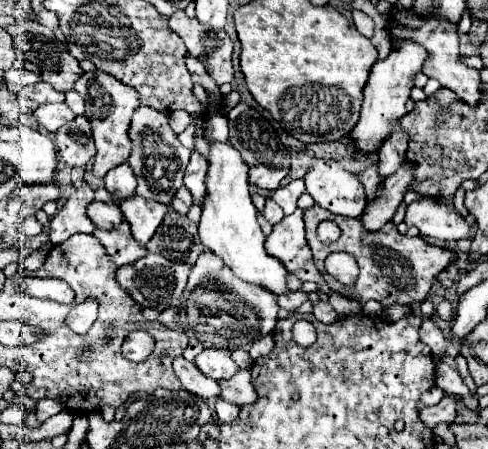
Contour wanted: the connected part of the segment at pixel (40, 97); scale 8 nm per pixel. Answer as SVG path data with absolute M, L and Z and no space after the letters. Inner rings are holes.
M38 81L36 85L30 85L30 87L24 87L18 97L24 97L24 99L30 99L30 101L36 101L36 103L62 103L64 101L64 93L60 91L54 91L48 83L44 81Z

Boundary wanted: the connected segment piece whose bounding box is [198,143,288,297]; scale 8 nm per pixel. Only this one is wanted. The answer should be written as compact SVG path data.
M212 143L210 157L208 157L208 195L202 203L202 217L198 225L202 245L224 259L224 263L246 283L254 283L266 287L276 297L286 295L286 277L288 271L278 263L278 259L270 257L262 247L262 229L256 221L256 207L248 193L248 167L242 161L240 153L232 145Z

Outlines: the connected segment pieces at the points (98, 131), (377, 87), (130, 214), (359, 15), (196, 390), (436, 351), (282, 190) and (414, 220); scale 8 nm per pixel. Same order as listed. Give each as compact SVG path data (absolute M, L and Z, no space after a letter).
M86 71L78 83L74 83L74 91L78 91L86 103L86 117L92 123L92 135L96 141L96 157L94 157L94 167L92 173L96 177L104 177L112 167L128 161L128 155L132 151L130 139L128 139L128 127L134 109L140 105L138 93L134 87L120 83L114 79L114 75L106 75L104 71Z
M406 39L406 43L400 43L398 47L392 47L390 55L386 59L378 59L372 69L368 83L364 87L364 103L360 111L360 119L356 127L352 129L350 137L356 141L358 149L362 153L370 153L382 145L382 141L390 135L390 123L404 117L406 113L406 101L410 99L410 91L414 87L414 75L422 71L422 63L426 61L426 49L412 39Z
M132 195L130 199L124 199L120 203L120 209L132 227L134 239L142 245L154 235L156 227L162 223L168 211L164 203L148 201L148 199L142 199L140 195Z
M352 9L352 17L354 17L354 25L358 27L358 31L360 31L362 35L366 35L366 37L372 37L374 21L372 21L366 13L362 13L362 11L358 11L358 9Z
M184 357L174 359L174 373L186 391L190 391L202 399L218 397L218 393L220 393L218 383L214 379L208 379L206 375L202 375L202 371L192 361L186 361Z
M432 317L424 319L422 327L420 327L420 339L430 345L432 353L435 357L441 359L446 351L446 339L442 335L442 329L436 325L436 321Z
M303 179L293 180L288 185L282 185L278 187L276 191L270 191L270 197L284 209L286 215L294 212L296 209L296 201L298 197L302 195L302 191L305 191L305 183Z
M420 199L408 205L406 217L408 227L418 227L422 235L440 241L468 239L472 231L472 217L462 217L456 209L444 205L440 199Z

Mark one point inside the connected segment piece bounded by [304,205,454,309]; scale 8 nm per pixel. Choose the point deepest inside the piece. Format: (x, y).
(394, 268)

